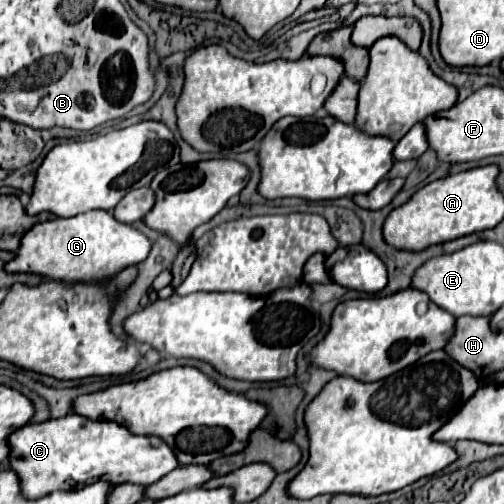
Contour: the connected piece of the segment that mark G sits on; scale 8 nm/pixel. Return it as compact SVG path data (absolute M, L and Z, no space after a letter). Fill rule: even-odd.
M90 210L72 218L54 218L32 226L20 240L20 248L14 260L4 270L30 272L64 284L74 282L102 282L112 274L118 274L126 266L142 262L150 252L150 242L130 224L118 222L110 212Z

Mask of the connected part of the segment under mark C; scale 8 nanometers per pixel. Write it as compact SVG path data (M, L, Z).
M78 414L22 426L12 432L8 446L12 446L12 454L8 454L10 470L16 470L20 490L32 500L56 490L84 488L100 480L112 482L112 486L126 482L148 486L178 468L174 452L160 438L134 436L116 422L96 422Z

